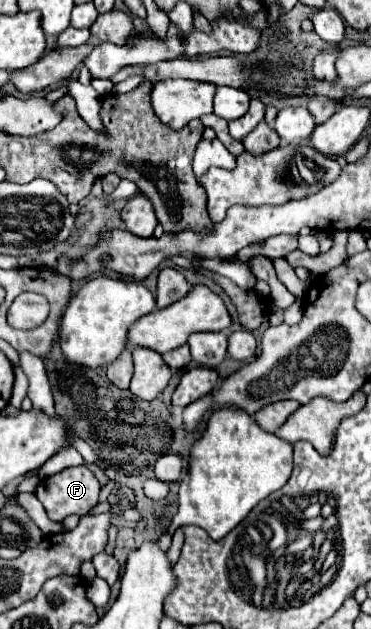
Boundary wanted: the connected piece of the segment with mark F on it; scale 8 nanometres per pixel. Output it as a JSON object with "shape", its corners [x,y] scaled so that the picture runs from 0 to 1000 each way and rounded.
{"shape":[[[235,739],[186,742],[116,762],[94,787],[137,828],[170,828],[181,819],[229,819],[267,800],[267,765]]]}

